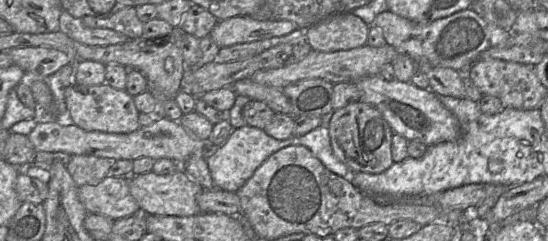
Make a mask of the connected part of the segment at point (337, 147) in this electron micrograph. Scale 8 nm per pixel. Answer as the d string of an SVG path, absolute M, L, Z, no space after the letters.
M360 100L351 102L333 110L327 117L327 126L334 155L351 172L381 173L394 163L391 153L394 132L375 107Z

